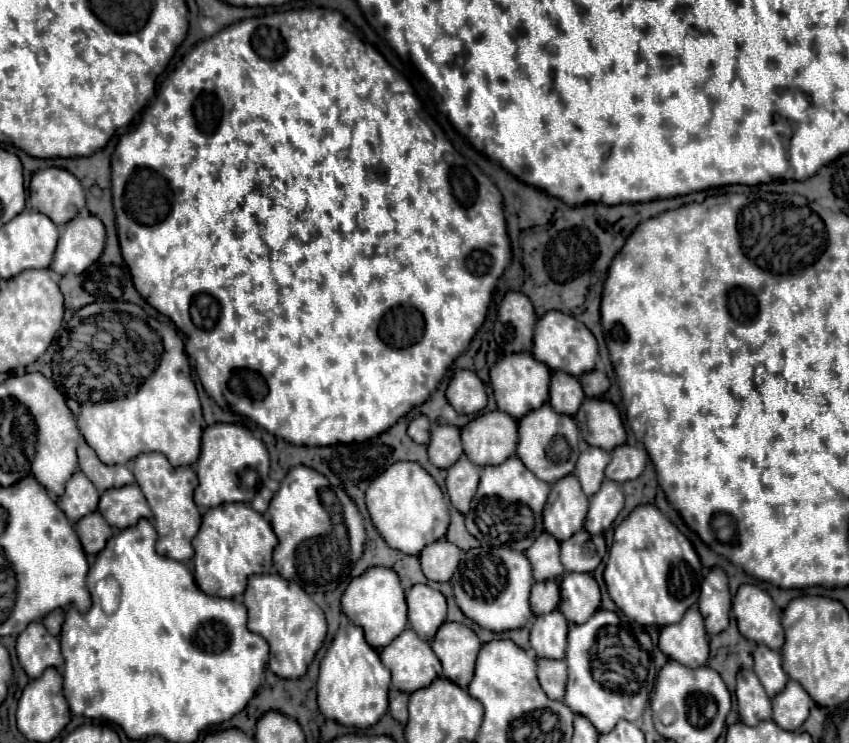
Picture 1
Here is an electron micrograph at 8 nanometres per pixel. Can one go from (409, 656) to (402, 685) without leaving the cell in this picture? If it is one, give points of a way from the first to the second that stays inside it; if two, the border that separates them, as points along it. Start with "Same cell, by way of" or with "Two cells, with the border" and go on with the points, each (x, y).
Same cell, by way of (410, 685)

